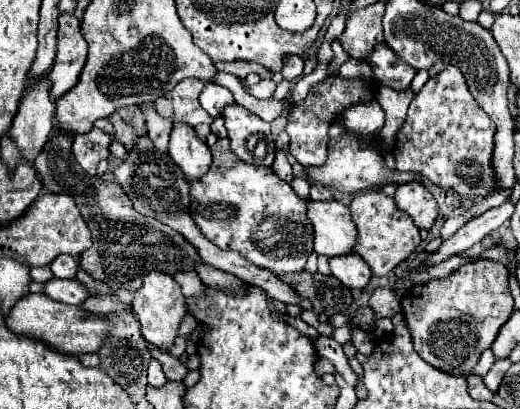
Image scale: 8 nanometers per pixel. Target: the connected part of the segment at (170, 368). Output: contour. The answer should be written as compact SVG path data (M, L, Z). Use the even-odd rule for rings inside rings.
M147 347L149 349L149 353L163 365L163 371L165 371L165 377L169 379L169 381L181 381L185 375L187 375L187 367L177 359L177 357L173 357L173 355L169 355L169 353L165 353L165 351L159 351L157 347Z

